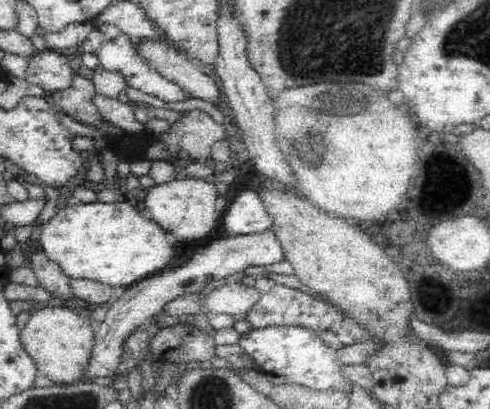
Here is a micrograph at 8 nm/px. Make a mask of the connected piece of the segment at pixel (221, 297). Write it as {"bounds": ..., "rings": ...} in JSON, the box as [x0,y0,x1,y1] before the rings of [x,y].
{"bounds":[205,283,259,315],"rings":[[[230,283],[224,289],[213,289],[205,296],[206,313],[216,315],[226,313],[237,315],[247,310],[258,300],[259,294],[254,287],[240,283]]]}

